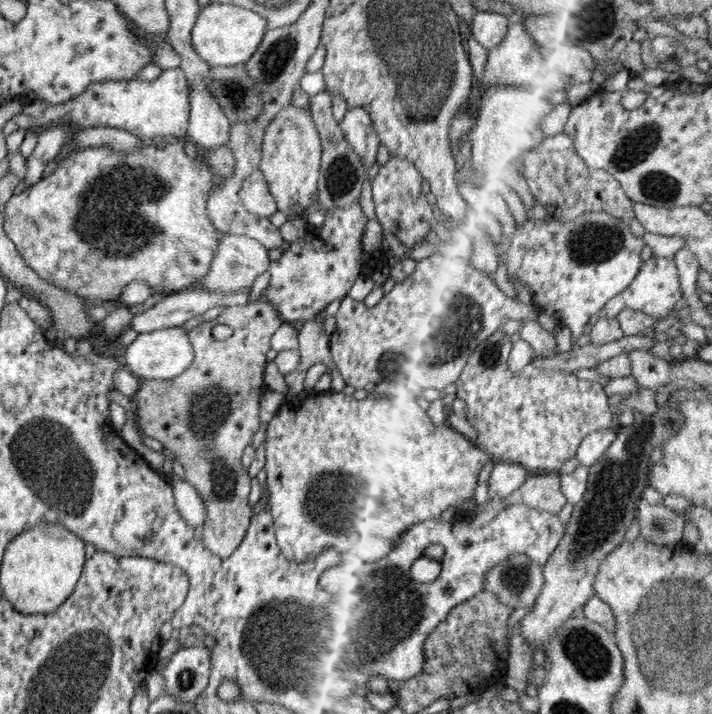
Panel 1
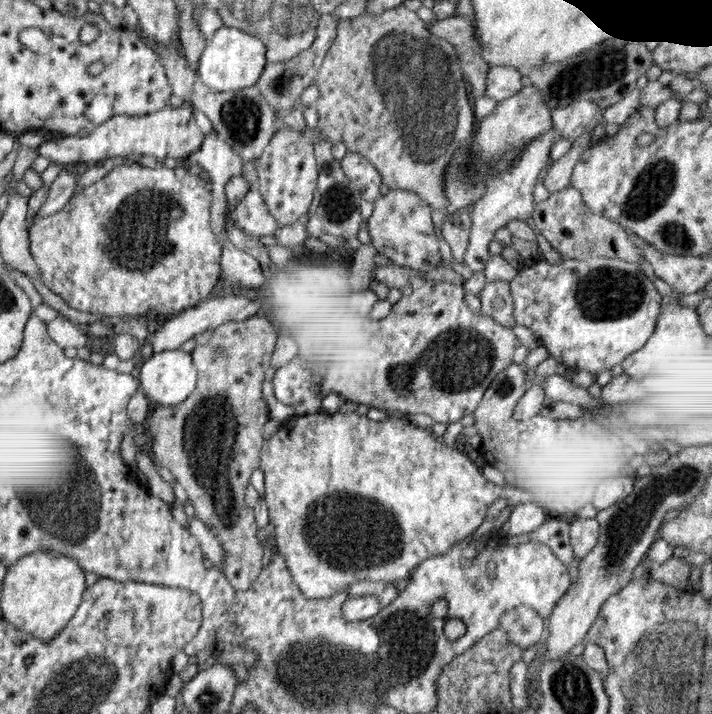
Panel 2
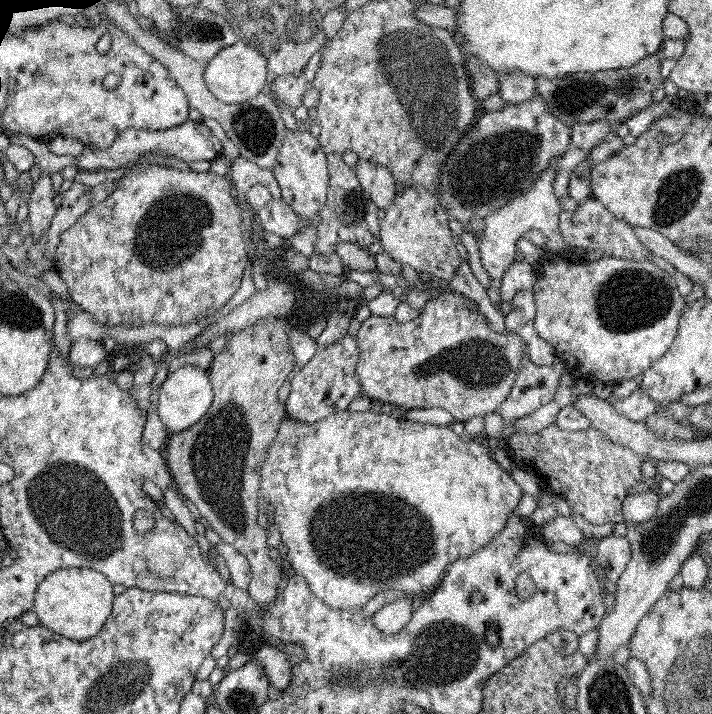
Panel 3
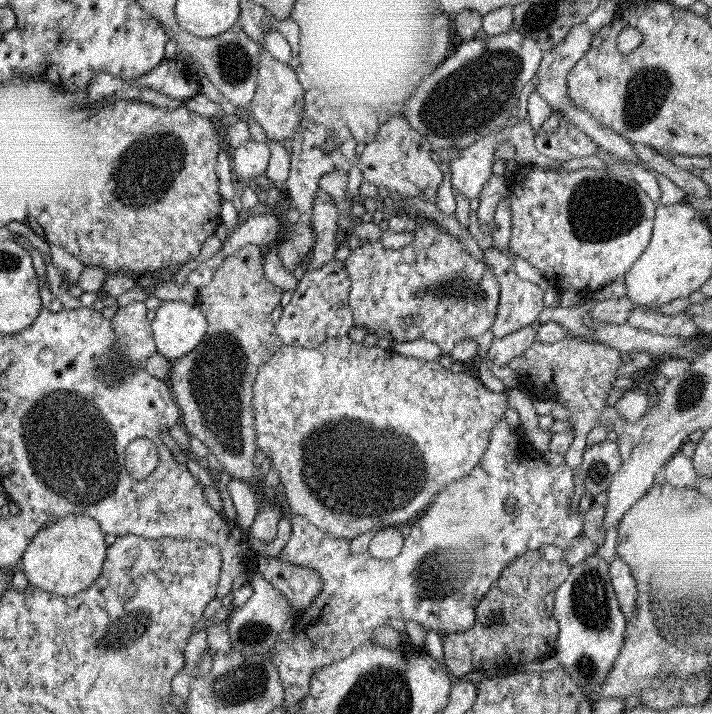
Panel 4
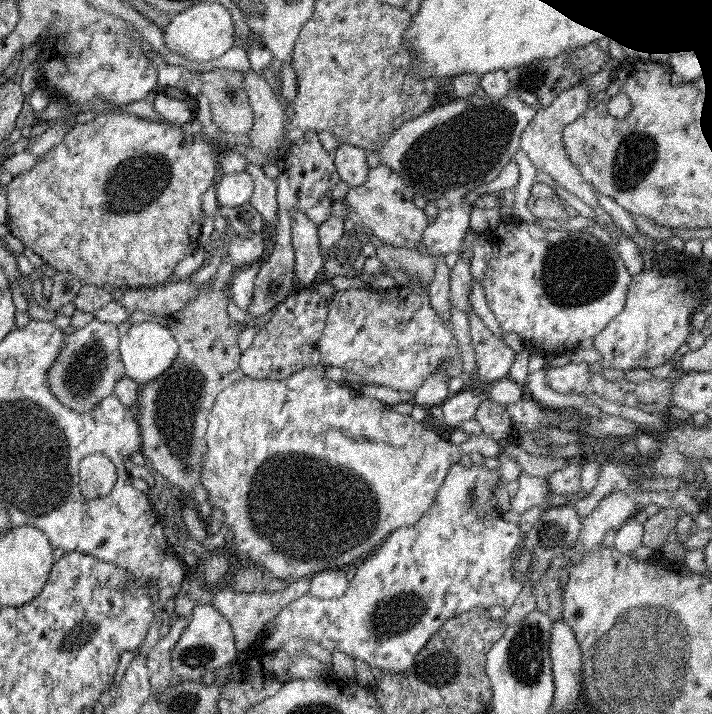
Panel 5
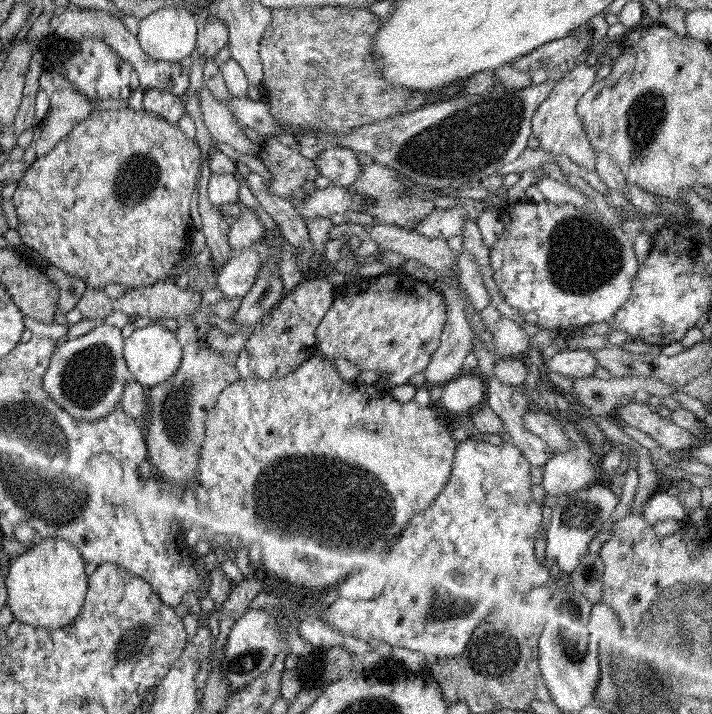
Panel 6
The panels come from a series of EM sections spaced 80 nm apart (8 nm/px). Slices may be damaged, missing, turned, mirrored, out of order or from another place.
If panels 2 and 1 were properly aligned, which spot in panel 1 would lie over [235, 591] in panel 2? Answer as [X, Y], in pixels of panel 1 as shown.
[219, 562]

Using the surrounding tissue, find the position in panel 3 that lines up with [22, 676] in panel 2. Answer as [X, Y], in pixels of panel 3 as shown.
[61, 674]

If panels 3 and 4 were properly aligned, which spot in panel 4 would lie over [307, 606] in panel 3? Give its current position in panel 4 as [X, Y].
[309, 537]

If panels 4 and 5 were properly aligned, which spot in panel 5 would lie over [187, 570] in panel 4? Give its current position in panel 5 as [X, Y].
[132, 590]

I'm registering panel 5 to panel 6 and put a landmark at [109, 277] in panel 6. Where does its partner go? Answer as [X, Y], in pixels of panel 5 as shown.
[104, 271]

